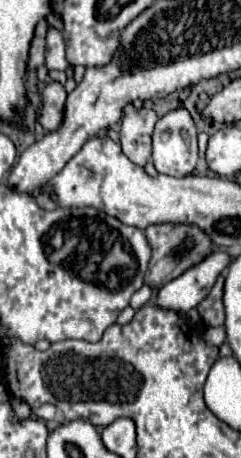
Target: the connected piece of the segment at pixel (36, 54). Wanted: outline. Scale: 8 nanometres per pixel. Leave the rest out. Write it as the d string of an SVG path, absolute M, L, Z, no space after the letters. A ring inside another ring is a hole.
M42 18L36 26L32 48L30 48L30 60L28 60L28 70L34 70L44 64L44 52L46 52L46 32L50 30L50 24L46 18Z

